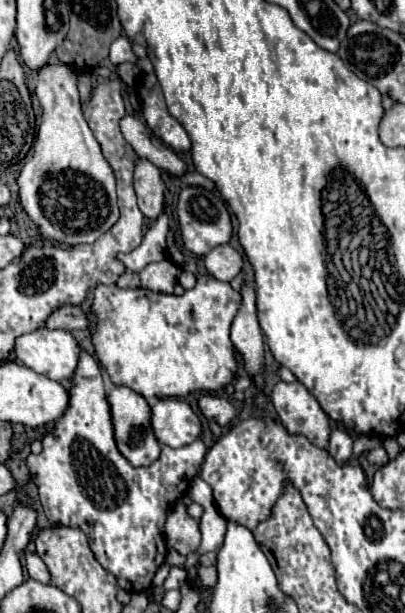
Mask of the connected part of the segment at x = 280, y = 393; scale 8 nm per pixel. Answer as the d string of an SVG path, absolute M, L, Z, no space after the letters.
M279 381L271 391L271 403L289 435L305 435L317 447L329 445L331 421L299 381Z

